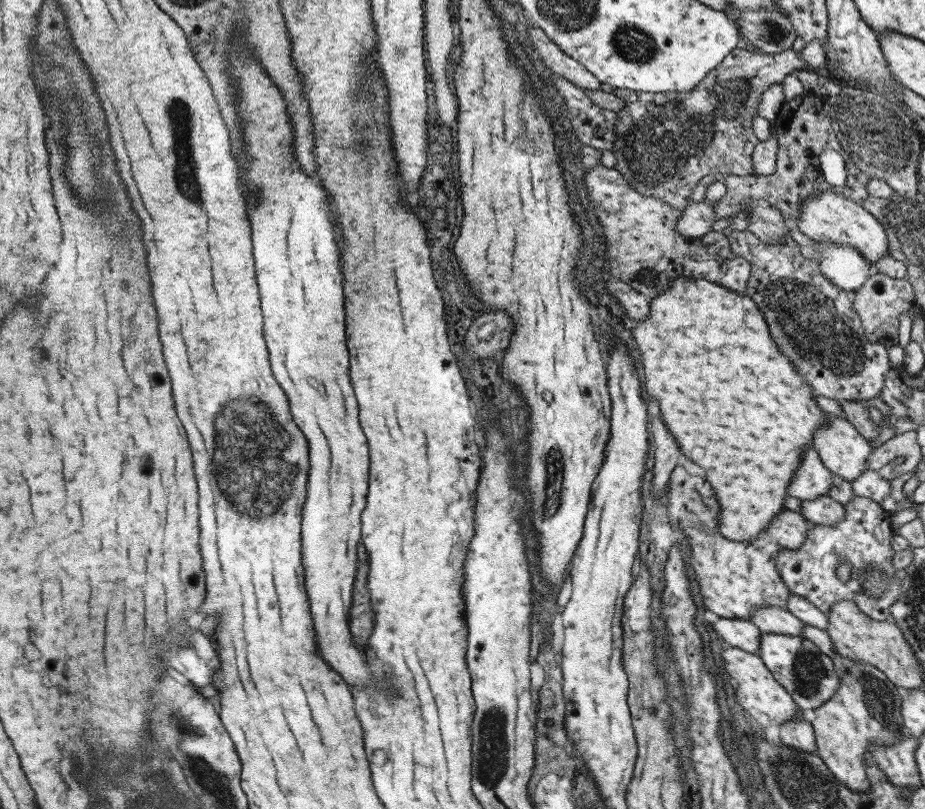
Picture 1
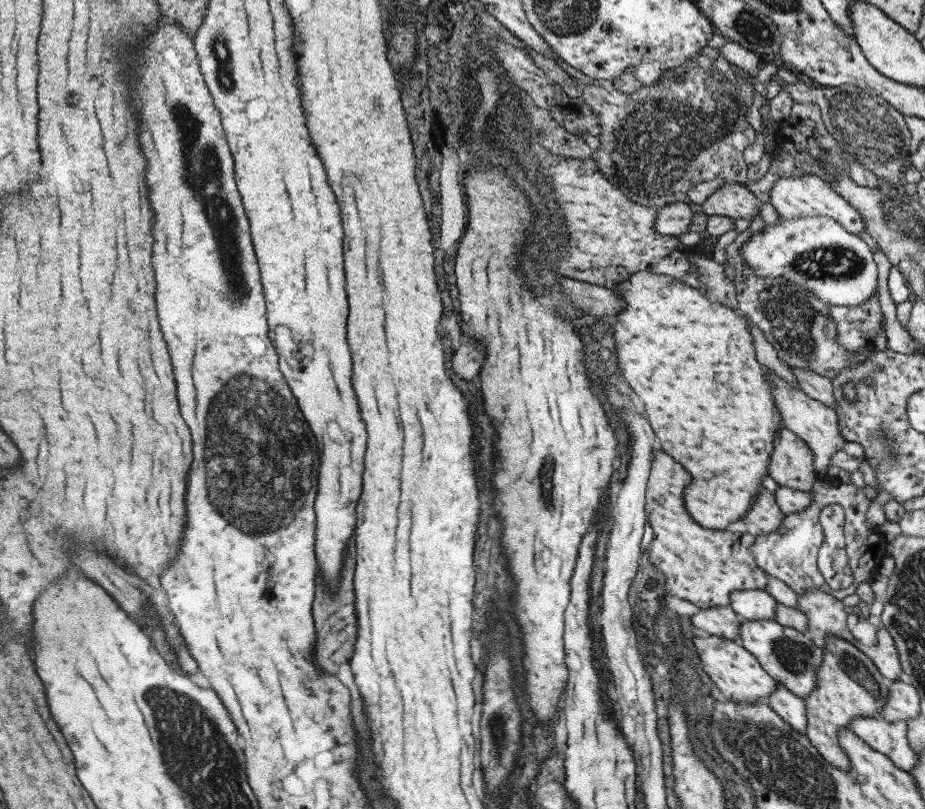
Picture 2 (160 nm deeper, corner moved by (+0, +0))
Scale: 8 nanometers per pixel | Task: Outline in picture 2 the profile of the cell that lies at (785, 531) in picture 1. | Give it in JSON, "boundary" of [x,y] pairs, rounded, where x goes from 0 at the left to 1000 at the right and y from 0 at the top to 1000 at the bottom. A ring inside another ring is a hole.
{"boundary":[[[823,604],[804,633],[801,645],[805,649],[808,660],[837,663],[842,658],[846,635],[840,628],[837,613],[828,604]]]}

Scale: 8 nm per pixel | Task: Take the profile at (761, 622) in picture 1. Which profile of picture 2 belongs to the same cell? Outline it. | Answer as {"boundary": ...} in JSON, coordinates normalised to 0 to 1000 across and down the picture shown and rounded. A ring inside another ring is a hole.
{"boundary":[[[794,729],[788,733],[788,749],[800,766],[837,766],[839,742],[827,729]]]}

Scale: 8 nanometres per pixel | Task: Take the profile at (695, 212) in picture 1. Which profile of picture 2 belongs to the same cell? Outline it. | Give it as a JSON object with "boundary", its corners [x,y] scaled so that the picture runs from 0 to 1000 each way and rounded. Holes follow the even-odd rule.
{"boundary":[[[729,250],[709,258],[705,283],[712,289],[733,292],[744,287],[746,269],[751,256],[741,250]]]}

